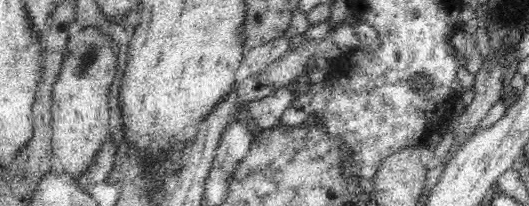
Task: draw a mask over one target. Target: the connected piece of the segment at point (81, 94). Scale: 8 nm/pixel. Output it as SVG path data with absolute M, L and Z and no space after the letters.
M96 26L81 28L75 36L67 40L67 54L61 66L61 72L55 80L53 90L51 90L51 114L52 114L52 157L59 158L63 172L70 178L77 178L89 170L89 164L99 153L101 146L111 132L109 121L108 100L109 91L115 80L118 68L118 53L115 49L112 38L101 32Z

